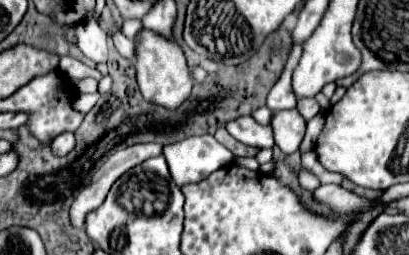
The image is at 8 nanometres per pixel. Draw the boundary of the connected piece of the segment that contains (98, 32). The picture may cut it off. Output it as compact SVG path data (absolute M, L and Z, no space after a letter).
M95 19L80 24L75 31L81 52L95 63L107 61L107 34Z

